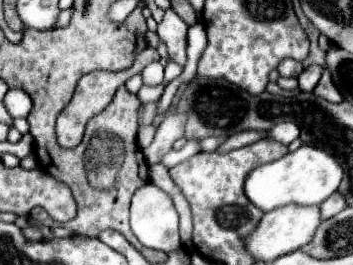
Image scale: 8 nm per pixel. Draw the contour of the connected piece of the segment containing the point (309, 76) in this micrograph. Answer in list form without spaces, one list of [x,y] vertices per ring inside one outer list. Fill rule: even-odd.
[[[308,65],[308,67],[300,73],[300,77],[298,77],[298,81],[300,81],[300,91],[314,91],[316,83],[318,83],[320,77],[322,77],[322,71],[324,71],[324,67],[320,67],[320,65]]]

